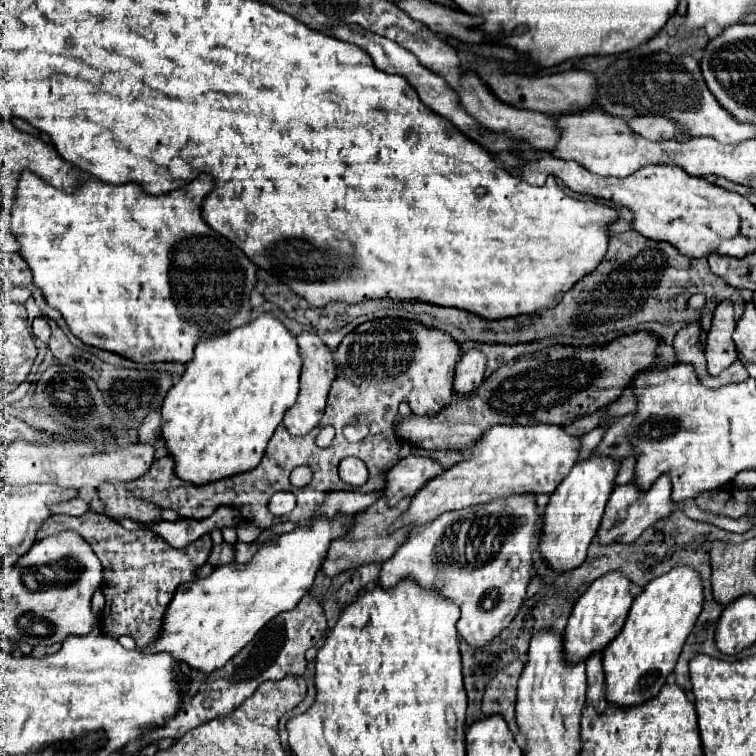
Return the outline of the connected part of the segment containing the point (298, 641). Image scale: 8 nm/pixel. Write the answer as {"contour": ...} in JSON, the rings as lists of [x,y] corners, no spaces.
{"contour":[[[306,594],[294,610],[278,614],[276,618],[272,618],[254,636],[252,642],[248,642],[236,656],[230,658],[228,664],[210,672],[206,682],[200,686],[200,692],[190,700],[190,704],[186,700],[182,710],[174,718],[170,718],[162,728],[156,728],[156,730],[144,734],[142,746],[156,742],[156,740],[164,740],[164,738],[178,740],[188,730],[192,730],[192,728],[208,722],[208,720],[232,714],[246,698],[250,698],[250,694],[254,694],[258,684],[262,684],[266,680],[280,680],[286,674],[302,676],[304,670],[306,670],[304,652],[308,648],[316,646],[326,636],[326,632],[328,632],[328,622],[326,622],[322,604],[318,600],[314,600],[310,594]]]}

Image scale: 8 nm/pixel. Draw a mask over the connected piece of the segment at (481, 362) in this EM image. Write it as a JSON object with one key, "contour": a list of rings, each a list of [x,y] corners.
{"contour":[[[476,348],[468,350],[466,354],[462,354],[456,366],[454,390],[460,394],[474,392],[484,380],[484,370],[486,370],[486,356]]]}

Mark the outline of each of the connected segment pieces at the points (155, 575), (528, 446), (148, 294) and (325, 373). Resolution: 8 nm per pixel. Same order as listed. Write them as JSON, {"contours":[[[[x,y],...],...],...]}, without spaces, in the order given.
{"contours":[[[[86,512],[84,516],[50,516],[38,530],[38,540],[58,534],[62,530],[78,532],[96,552],[104,566],[104,586],[106,608],[104,618],[112,618],[110,632],[114,628],[114,638],[126,634],[136,640],[138,646],[150,646],[162,630],[162,620],[178,584],[192,582],[196,570],[210,558],[210,538],[202,536],[194,544],[174,550],[166,540],[156,536],[149,528],[126,530],[122,524],[112,522],[108,516]]],[[[536,424],[536,426],[492,426],[472,446],[472,456],[454,464],[444,474],[432,478],[412,500],[396,526],[420,526],[432,522],[448,510],[460,510],[472,504],[490,502],[498,496],[520,492],[552,494],[566,478],[580,454],[582,436],[572,436],[564,426]]],[[[24,170],[18,176],[14,202],[8,208],[8,212],[10,212],[8,224],[10,224],[10,232],[14,234],[14,238],[20,244],[20,256],[26,260],[26,264],[32,270],[34,284],[42,290],[42,296],[48,302],[48,306],[56,308],[62,314],[70,332],[76,338],[80,338],[84,344],[90,344],[90,346],[96,346],[96,348],[102,348],[108,352],[116,352],[124,358],[130,358],[134,362],[142,362],[142,364],[148,364],[148,362],[184,362],[184,364],[188,364],[194,356],[194,346],[200,340],[220,336],[220,334],[224,334],[232,328],[238,328],[250,320],[248,296],[254,290],[254,282],[256,282],[256,266],[244,254],[240,254],[238,246],[234,246],[228,240],[224,244],[224,238],[218,232],[214,232],[200,216],[202,200],[212,188],[214,188],[212,178],[208,174],[200,174],[186,188],[178,188],[178,190],[172,190],[168,194],[158,194],[158,196],[148,194],[136,182],[130,182],[124,186],[112,186],[112,184],[104,184],[96,178],[78,184],[72,192],[64,192],[64,190],[58,190],[58,188],[46,184],[44,180],[40,180],[34,172]]],[[[302,332],[302,334],[298,334],[298,344],[300,344],[302,360],[304,360],[302,374],[300,374],[300,394],[298,394],[296,404],[286,412],[284,426],[286,426],[286,430],[290,434],[304,436],[310,430],[314,430],[318,426],[320,418],[324,416],[324,406],[326,406],[326,400],[328,400],[330,386],[336,380],[338,366],[334,362],[334,352],[328,350],[328,346],[324,346],[324,342],[322,342],[322,338],[318,334]]]]}

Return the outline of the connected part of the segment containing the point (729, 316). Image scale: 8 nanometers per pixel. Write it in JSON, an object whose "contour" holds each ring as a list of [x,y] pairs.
{"contour":[[[720,302],[720,306],[714,310],[712,328],[706,338],[706,362],[708,362],[708,372],[712,376],[718,376],[738,358],[734,340],[732,340],[734,330],[736,330],[734,304]]]}

